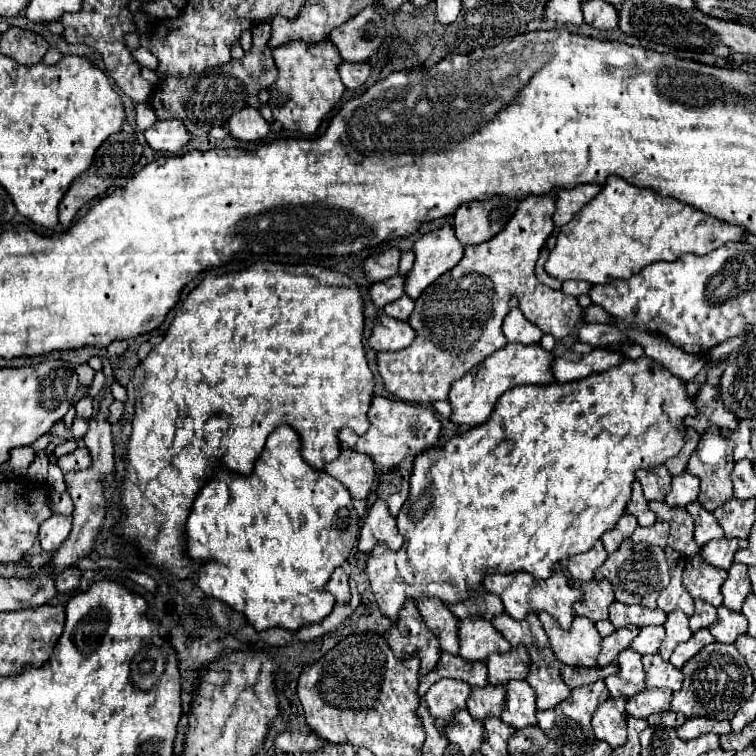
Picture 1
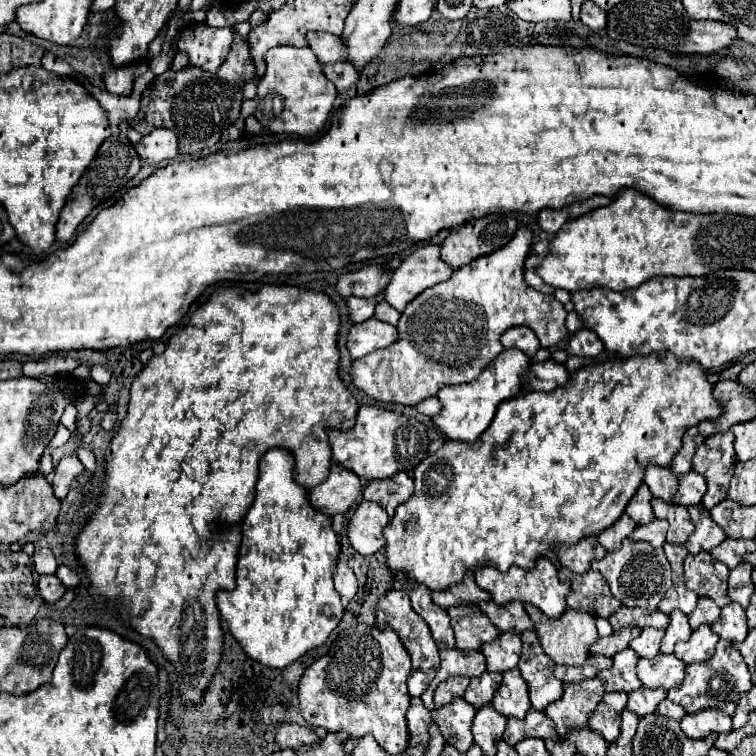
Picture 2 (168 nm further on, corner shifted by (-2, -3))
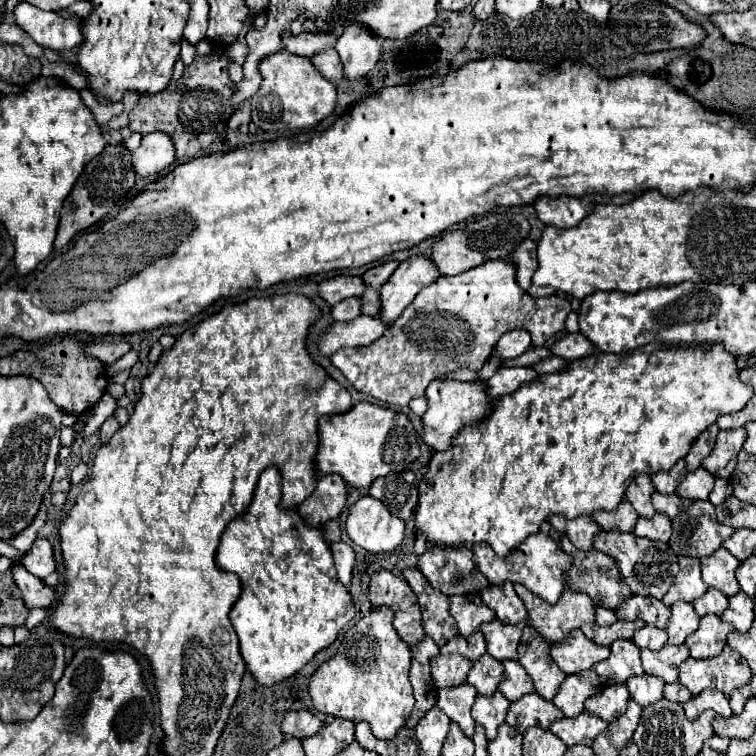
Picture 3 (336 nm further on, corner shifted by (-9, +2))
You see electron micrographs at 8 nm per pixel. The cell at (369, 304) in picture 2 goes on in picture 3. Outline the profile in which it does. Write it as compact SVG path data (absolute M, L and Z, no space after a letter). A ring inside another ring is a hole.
M351 298L351 300L343 300L339 304L333 306L333 318L337 322L347 322L347 320L355 320L361 314L361 300L359 298Z

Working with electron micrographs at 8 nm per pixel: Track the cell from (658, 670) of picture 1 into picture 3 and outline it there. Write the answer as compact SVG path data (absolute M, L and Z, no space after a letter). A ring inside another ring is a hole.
M685 644L681 646L665 646L657 652L653 650L643 650L641 652L641 662L645 668L645 674L659 676L665 682L677 682L679 676L679 666L689 658L689 650Z

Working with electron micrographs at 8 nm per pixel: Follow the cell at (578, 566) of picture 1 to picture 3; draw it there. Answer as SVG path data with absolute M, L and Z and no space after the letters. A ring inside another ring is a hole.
M551 516L549 524L559 534L567 534L567 538L573 542L573 546L583 552L593 548L593 540L595 540L597 532L601 530L599 524L595 524L595 520L591 516L579 516L573 520L563 518L563 516Z

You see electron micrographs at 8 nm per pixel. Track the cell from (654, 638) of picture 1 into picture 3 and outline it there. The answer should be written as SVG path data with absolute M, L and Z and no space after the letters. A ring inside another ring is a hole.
M643 626L633 634L633 642L639 648L649 648L649 650L659 650L667 644L667 630L657 628L657 626Z

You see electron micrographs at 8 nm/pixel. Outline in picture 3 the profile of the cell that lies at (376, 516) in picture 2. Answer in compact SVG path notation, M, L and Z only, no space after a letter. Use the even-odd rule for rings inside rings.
M363 496L349 508L345 530L363 550L391 552L403 540L405 522L393 516L381 500Z

